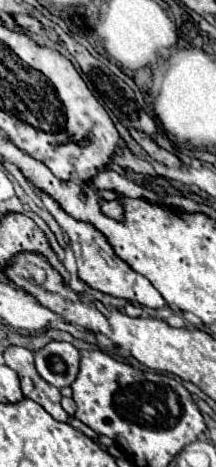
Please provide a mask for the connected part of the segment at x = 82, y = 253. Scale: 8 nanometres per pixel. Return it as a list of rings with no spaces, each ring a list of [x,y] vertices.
[[[32,187],[32,191],[34,191],[34,195],[40,199],[40,203],[44,205],[44,209],[48,209],[48,211],[54,215],[54,219],[58,221],[58,225],[62,227],[62,231],[68,233],[68,237],[70,237],[70,247],[72,247],[72,251],[74,251],[76,265],[78,265],[78,277],[80,277],[88,287],[92,287],[92,289],[96,289],[96,291],[102,291],[102,293],[106,293],[106,295],[112,295],[112,297],[126,299],[126,301],[130,301],[130,303],[140,303],[140,305],[144,305],[144,307],[154,307],[154,309],[166,307],[166,301],[164,301],[162,295],[154,289],[154,285],[152,285],[146,277],[142,277],[140,273],[132,271],[122,259],[118,259],[118,257],[114,255],[112,247],[108,245],[106,237],[104,237],[100,231],[96,231],[90,223],[76,221],[74,217],[70,217],[68,213],[64,213],[64,211],[58,207],[58,203],[56,203],[50,195],[42,193],[40,189],[34,189],[34,187]]]

